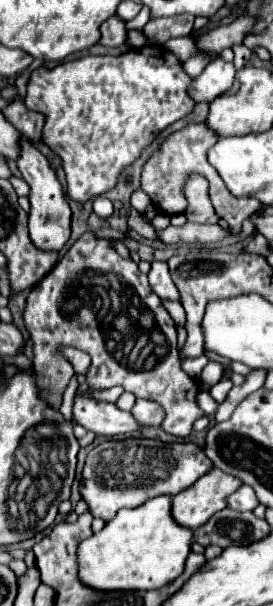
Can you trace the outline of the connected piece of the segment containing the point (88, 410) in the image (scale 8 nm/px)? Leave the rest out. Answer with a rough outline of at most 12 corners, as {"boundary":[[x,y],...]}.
{"boundary":[[77,394],[75,424],[115,436],[141,430],[129,412]]}

